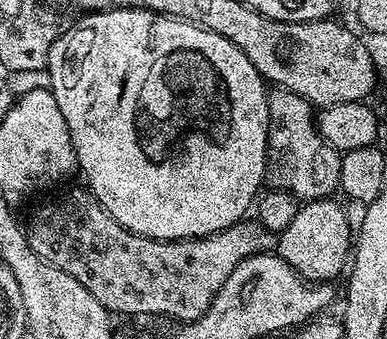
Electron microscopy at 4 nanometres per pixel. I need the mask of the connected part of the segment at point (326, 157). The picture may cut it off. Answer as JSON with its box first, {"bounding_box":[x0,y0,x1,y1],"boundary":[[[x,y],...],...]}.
{"bounding_box":[265,88,341,203],"boundary":[[[280,88],[274,89],[269,95],[269,147],[265,161],[265,182],[274,191],[285,191],[302,203],[314,202],[338,193],[341,185],[340,168],[341,154],[334,146],[326,144],[321,133],[317,131],[314,107],[295,92]]]}

